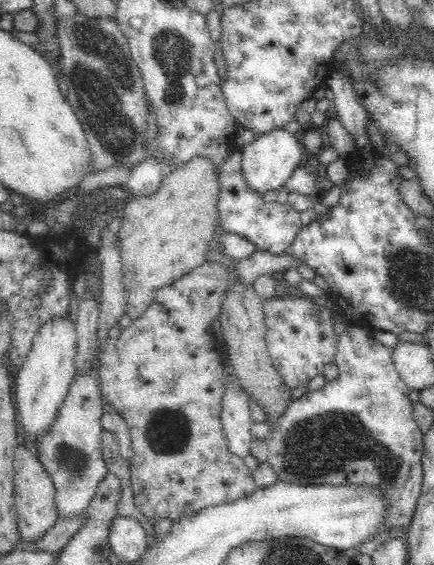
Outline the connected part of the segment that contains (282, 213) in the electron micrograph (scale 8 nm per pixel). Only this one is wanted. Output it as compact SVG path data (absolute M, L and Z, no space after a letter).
M234 142L234 146L223 158L222 168L220 168L221 188L218 211L220 211L221 230L245 238L254 245L256 251L262 250L274 256L288 253L297 231L302 228L299 213L288 204L264 201L262 193L248 186L242 175L242 150L243 148Z

